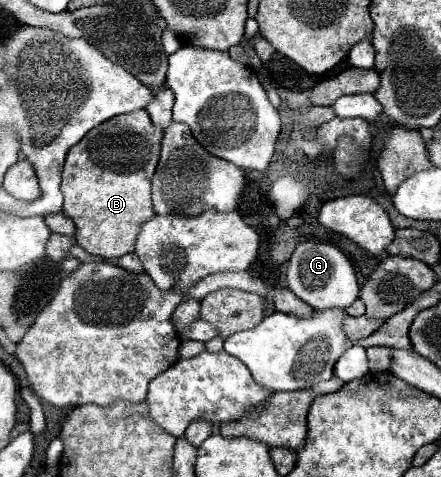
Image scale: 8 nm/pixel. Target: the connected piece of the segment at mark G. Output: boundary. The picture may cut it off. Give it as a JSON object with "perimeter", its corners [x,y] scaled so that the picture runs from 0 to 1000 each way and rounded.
{"perimeter":[[[680,507],[653,549],[653,604],[712,650],[776,646],[785,650],[812,625],[812,591],[794,545],[739,507]]]}

